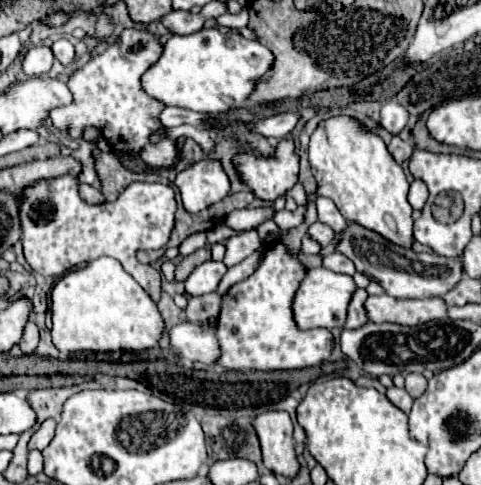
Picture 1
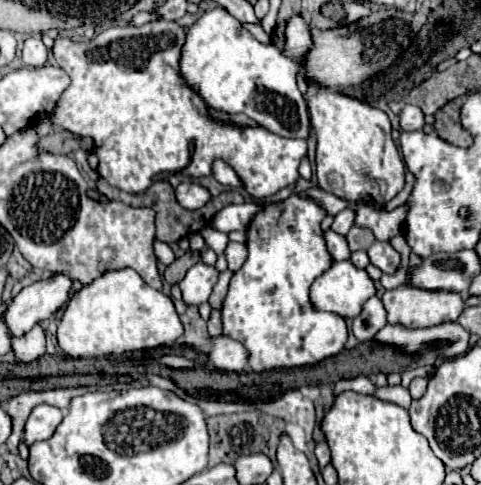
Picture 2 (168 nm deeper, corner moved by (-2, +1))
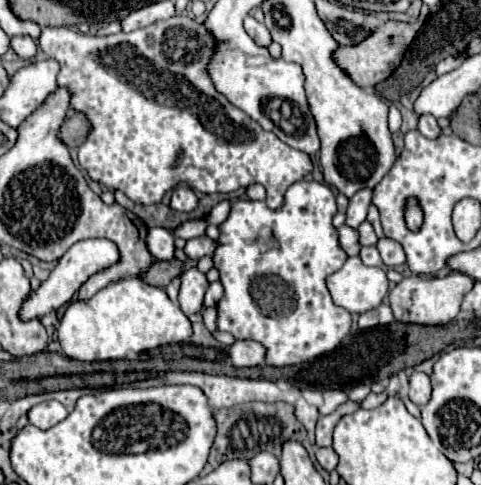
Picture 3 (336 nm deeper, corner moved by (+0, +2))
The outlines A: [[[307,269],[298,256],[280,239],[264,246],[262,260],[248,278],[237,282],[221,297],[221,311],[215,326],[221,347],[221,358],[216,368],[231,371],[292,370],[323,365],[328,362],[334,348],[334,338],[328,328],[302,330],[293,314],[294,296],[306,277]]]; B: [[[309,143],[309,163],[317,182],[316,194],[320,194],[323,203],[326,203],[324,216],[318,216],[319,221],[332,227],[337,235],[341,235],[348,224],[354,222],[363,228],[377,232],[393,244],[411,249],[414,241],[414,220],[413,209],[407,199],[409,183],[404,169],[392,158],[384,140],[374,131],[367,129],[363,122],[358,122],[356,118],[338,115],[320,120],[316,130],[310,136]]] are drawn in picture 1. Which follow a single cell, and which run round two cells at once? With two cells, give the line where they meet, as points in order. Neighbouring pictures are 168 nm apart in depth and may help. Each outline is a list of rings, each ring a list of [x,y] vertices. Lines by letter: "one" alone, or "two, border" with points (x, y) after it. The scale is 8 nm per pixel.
A: one
B: two, border (322, 198), (327, 197), (349, 222)

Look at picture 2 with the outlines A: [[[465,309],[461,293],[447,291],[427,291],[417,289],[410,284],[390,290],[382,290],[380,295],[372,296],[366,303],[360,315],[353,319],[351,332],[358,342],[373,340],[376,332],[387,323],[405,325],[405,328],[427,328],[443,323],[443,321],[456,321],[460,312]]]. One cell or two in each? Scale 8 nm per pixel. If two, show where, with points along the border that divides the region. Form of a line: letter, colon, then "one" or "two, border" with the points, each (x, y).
A: two, border (380, 295), (381, 305), (385, 311), (387, 322)

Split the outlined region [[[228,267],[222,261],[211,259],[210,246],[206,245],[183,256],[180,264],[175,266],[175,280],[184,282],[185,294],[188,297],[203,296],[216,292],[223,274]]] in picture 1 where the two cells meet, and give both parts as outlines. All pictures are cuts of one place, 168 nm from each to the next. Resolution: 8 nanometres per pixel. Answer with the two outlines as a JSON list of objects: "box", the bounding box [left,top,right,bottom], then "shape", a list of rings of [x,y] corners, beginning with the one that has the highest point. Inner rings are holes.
[{"box":[175,245,211,282],"shape":[[[209,245],[199,248],[199,250],[192,252],[188,256],[183,256],[180,264],[175,266],[175,280],[177,282],[185,282],[196,267],[210,259],[211,253]]]},{"box":[185,259,228,297],"shape":[[[210,259],[200,264],[185,280],[185,294],[192,297],[216,292],[223,274],[226,274],[227,271],[228,267],[222,261]]]}]

